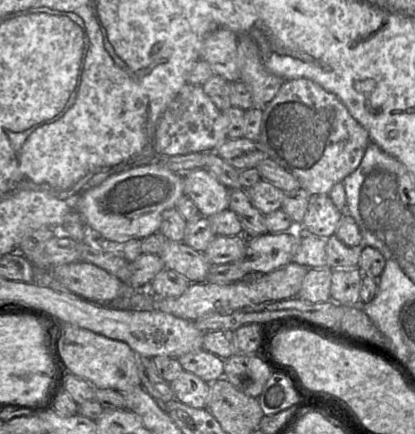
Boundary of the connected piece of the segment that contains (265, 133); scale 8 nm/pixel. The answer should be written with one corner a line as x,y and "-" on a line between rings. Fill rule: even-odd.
297,78
285,80
276,96
263,107
259,142
268,157
291,173
310,195
328,194
332,187
360,165
371,142
367,130
350,114
344,103
318,83

